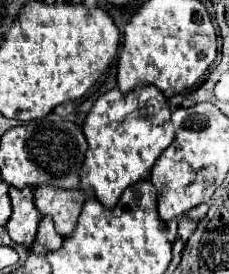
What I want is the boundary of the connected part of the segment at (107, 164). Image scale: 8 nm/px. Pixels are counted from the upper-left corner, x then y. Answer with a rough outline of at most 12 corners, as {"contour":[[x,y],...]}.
{"contour":[[154,85],[124,123],[100,95],[82,123],[80,187],[106,209],[148,179],[174,141],[168,101]]}

